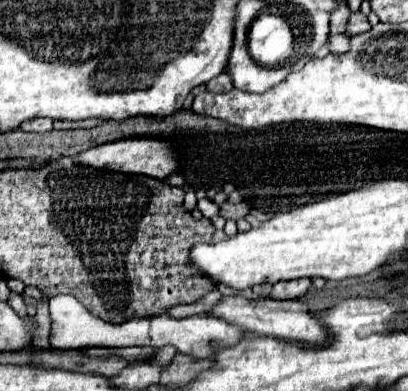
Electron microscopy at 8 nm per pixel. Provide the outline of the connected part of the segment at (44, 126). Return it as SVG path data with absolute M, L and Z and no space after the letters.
M35 118L31 122L25 122L21 126L21 130L25 132L49 132L53 128L53 120L51 118Z

